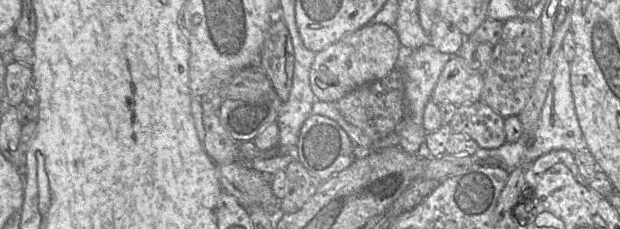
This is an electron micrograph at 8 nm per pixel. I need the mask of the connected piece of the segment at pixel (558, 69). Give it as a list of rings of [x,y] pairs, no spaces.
[[[561,50],[555,55],[554,63],[555,68],[553,78],[541,110],[537,129],[533,136],[531,138],[526,138],[522,135],[518,141],[514,143],[506,141],[498,149],[482,149],[479,147],[475,154],[477,160],[484,160],[488,163],[497,163],[510,171],[522,162],[523,164],[531,164],[531,162],[541,155],[551,151],[567,150],[574,154],[583,148],[587,148],[575,112],[570,85],[570,63],[565,59]]]

